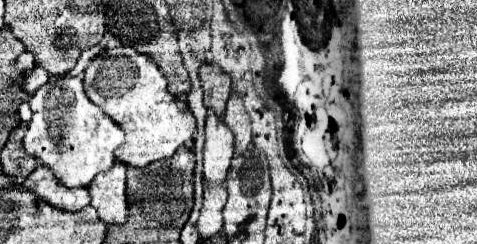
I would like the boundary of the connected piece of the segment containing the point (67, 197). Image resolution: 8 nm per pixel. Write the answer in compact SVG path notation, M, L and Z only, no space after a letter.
M39 163L37 169L23 183L27 187L33 187L37 191L37 195L41 195L53 207L59 207L65 211L77 211L77 209L89 205L87 189L65 187L47 165Z

